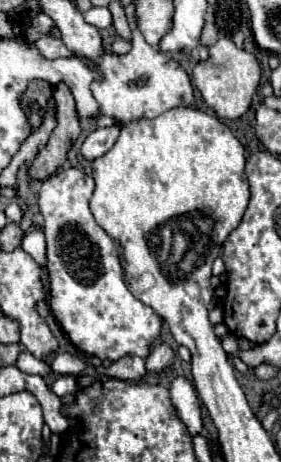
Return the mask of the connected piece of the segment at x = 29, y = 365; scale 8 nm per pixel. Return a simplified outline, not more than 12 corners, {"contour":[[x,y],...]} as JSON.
{"contour":[[26,350],[18,354],[16,368],[26,374],[46,378],[50,366],[30,356]]}

